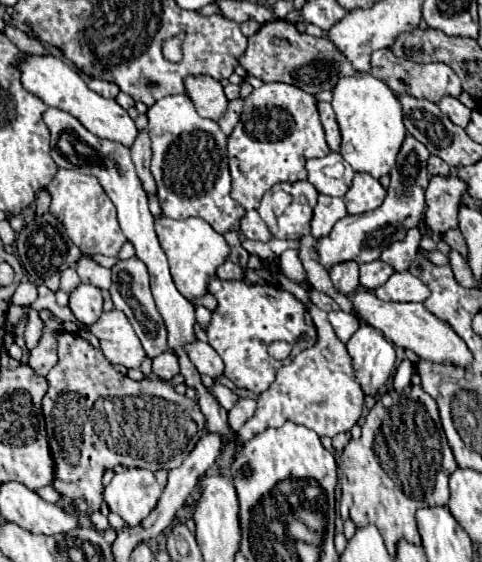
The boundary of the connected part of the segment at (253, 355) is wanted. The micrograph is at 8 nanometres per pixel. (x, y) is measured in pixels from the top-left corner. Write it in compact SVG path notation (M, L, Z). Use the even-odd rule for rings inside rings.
M212 279L208 291L218 299L218 307L212 313L212 321L208 325L208 341L216 349L216 353L224 359L226 371L224 375L236 385L254 393L266 391L276 377L276 371L288 365L302 349L308 349L316 343L316 329L304 323L306 307L288 291L266 283L266 285L248 285L246 281L222 281ZM306 333L308 339L304 343L296 343L298 335ZM272 341L288 341L294 345L292 355L284 361L276 361L268 355L268 345Z

